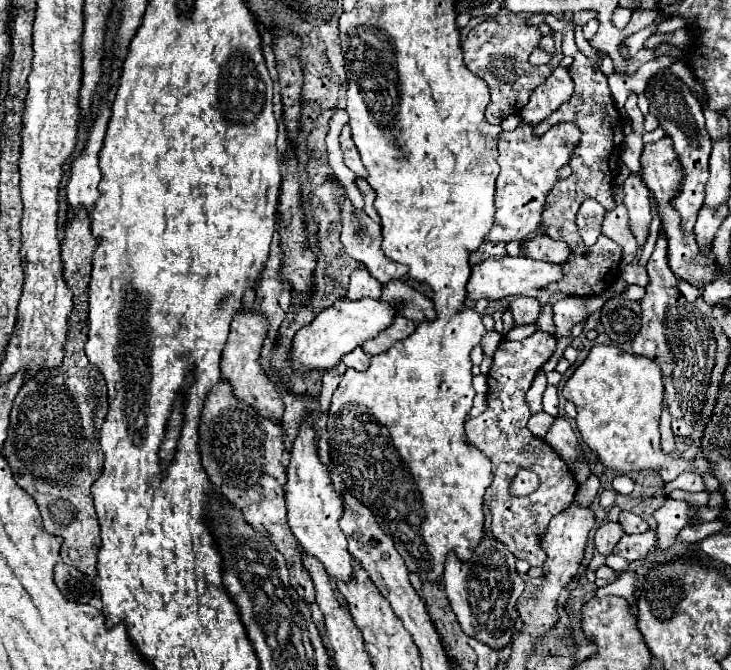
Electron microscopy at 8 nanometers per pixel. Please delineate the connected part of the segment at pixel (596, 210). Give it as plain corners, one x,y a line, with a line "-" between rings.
585,200
577,214
577,228
583,238
585,246
593,246
601,236
601,222
603,222
605,208
597,200

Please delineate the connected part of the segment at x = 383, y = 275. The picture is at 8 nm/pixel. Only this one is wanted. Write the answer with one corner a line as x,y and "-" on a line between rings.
341,196
341,222
343,222
343,230
341,230
341,242
345,252
355,258
357,262
365,264
365,268
381,282
381,284
389,284
391,280
403,280
409,272
409,266
403,266
399,262
389,260
383,250
381,250
381,226
377,222
373,222
363,210
355,210
351,206
351,202
347,200
347,196

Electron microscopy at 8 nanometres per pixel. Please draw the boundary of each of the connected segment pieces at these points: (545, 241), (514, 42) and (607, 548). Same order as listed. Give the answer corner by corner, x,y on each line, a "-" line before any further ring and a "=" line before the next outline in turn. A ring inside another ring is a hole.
533,236
521,242
525,246
525,256
533,260
543,260
543,262
553,262
561,264
565,258
571,254
571,250
565,246
565,242
551,240
549,236
=
497,14
477,24
463,40
465,66
481,76
491,92
491,102
485,110
489,124
501,124
507,116
519,114
535,86
545,82
551,74
549,66
531,66
527,60
529,54
539,46
539,40
541,32
527,24
525,14
=
605,522
597,528
595,532
595,548
599,554
603,556
609,556
613,552
613,546
621,540
625,532
621,530
621,524
617,522

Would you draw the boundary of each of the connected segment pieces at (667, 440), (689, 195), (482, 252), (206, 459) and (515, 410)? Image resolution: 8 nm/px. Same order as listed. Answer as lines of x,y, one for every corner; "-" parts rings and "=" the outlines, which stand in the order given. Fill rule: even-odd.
663,404
663,412
661,412
661,450
665,454
673,452
675,450
675,436
671,432
671,414
667,410
667,406
=
659,70
647,82
645,96
649,100
651,114
655,114
659,118
661,128
665,128
667,134
671,136
671,140
675,144
675,152
679,154
679,160
683,164
685,180
681,186
681,194
673,198
673,208
677,208
681,214
683,230
693,230
697,212
703,206
703,198
705,198
705,182
709,178
709,164
707,162
709,162
709,154
711,154
711,138
705,130
701,102
691,94
689,86
685,86
685,82
681,82
669,70
=
483,242
471,256
469,256
469,262
475,264
475,262
483,262
491,256
507,256
507,250
505,250
505,242
=
221,378
217,386
213,386
205,398
205,406
201,410
199,420
199,452
201,452
201,466
205,466
205,472
213,484
213,488
225,496
229,502
233,502
237,508
243,510
245,520
255,526
255,530
261,530
261,534
269,536
277,550
285,556
291,586
297,590
297,594
309,604
313,622
317,622
321,634
325,636
325,624
321,618
321,610
315,602
315,590
313,580
309,574
305,574
297,550
297,540
293,538
293,532
289,530
285,522
285,466
283,466
283,426
281,422
273,422
267,416
261,416
255,408
243,404
235,398
231,384
=
541,330
521,342
503,340
493,354
493,364
487,374
487,410
481,416
465,422
467,442
479,448
493,464
495,478
485,494
485,504
493,514
491,532
507,546
511,554
527,560
531,566
543,566
547,556
541,550
541,536
547,532
549,520
573,504
579,488
573,472
559,458
559,454
545,440
535,438
527,428
531,410
525,394
531,388
537,370
541,370
555,352
555,344
557,340
-
521,468
527,468
539,476
539,488
527,496
513,496
509,494
509,486

